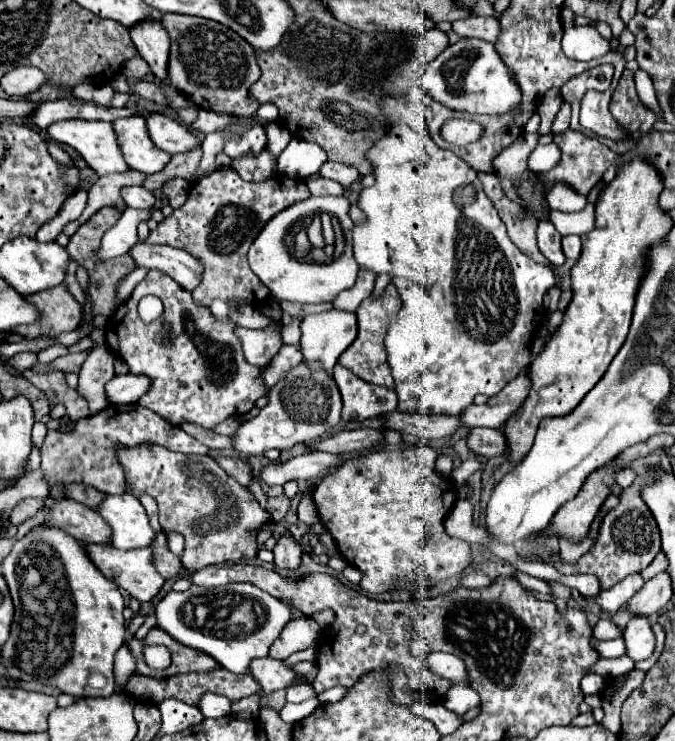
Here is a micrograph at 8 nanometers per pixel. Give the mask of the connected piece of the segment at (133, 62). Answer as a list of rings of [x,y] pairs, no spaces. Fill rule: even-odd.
[[[135,57],[135,59],[129,59],[127,63],[123,63],[123,71],[121,73],[127,79],[143,79],[149,73],[149,65],[141,57]]]

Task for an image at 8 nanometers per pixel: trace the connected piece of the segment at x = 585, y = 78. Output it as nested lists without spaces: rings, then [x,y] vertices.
[[[585,71],[583,75],[575,75],[571,77],[563,87],[561,87],[561,95],[563,95],[563,101],[567,101],[573,109],[573,115],[571,115],[571,129],[573,131],[581,131],[581,133],[589,133],[581,127],[579,123],[579,101],[585,93],[585,89],[589,87],[589,71]]]

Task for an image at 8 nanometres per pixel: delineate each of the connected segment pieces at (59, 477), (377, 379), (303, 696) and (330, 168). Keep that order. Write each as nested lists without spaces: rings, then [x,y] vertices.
[[[107,405],[103,411],[91,417],[83,417],[75,423],[73,431],[49,431],[41,445],[41,471],[49,489],[57,483],[73,483],[83,481],[103,493],[125,493],[125,477],[123,469],[115,459],[115,445],[137,445],[137,443],[157,443],[171,451],[181,453],[197,453],[205,455],[209,449],[201,445],[197,439],[187,435],[181,427],[167,423],[151,409],[131,405]]]
[[[389,283],[381,295],[369,295],[357,309],[357,339],[353,345],[339,357],[339,363],[347,369],[351,369],[357,377],[363,381],[371,381],[377,385],[393,387],[393,377],[391,377],[391,367],[387,363],[387,351],[385,351],[385,333],[395,317],[395,313],[401,309],[401,297],[395,291],[395,285]]]
[[[303,683],[303,685],[295,685],[295,687],[287,689],[287,701],[289,703],[303,703],[303,701],[313,699],[313,697],[317,697],[317,693],[315,693],[311,683]]]
[[[325,161],[323,167],[319,169],[319,173],[327,179],[339,181],[343,187],[349,187],[351,183],[355,183],[359,179],[359,171],[355,167],[349,167],[343,163],[333,163],[333,161]]]

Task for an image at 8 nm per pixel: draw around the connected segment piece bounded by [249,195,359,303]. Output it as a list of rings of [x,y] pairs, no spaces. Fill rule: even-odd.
[[[311,195],[309,199],[303,199],[299,203],[293,203],[291,207],[279,211],[265,227],[263,231],[257,235],[257,239],[253,241],[251,249],[249,249],[249,265],[251,271],[261,279],[261,283],[271,291],[271,295],[277,301],[299,301],[299,303],[329,303],[333,301],[341,291],[351,289],[355,285],[357,279],[357,271],[359,265],[353,259],[353,251],[351,251],[351,233],[355,223],[349,217],[349,209],[351,209],[351,201],[345,195],[321,195],[315,197]],[[317,211],[327,211],[329,215],[335,215],[343,227],[345,233],[345,251],[339,259],[331,261],[331,263],[307,263],[307,261],[297,261],[295,257],[291,257],[291,253],[285,249],[285,233],[289,233],[289,229],[293,227],[293,221],[309,217]]]

